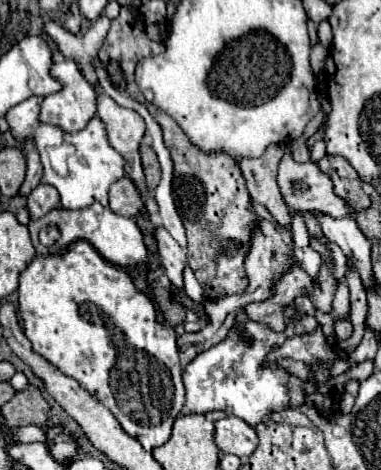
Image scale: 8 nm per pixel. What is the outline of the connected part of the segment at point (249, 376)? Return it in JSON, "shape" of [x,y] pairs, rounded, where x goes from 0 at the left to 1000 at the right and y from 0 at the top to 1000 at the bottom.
{"shape":[[[748,679],[748,704],[722,709],[711,696],[669,683],[627,683],[622,700],[612,700],[580,730],[564,738],[543,743],[538,751],[517,755],[480,789],[480,815],[491,832],[491,853],[480,862],[480,883],[507,883],[507,879],[543,879],[543,874],[585,874],[591,883],[612,883],[638,891],[648,904],[669,909],[675,900],[696,896],[711,879],[759,870],[759,840],[753,840],[753,811],[759,811],[759,789],[738,785],[727,777],[701,777],[696,760],[732,738],[748,721],[774,713],[774,679]]]}

